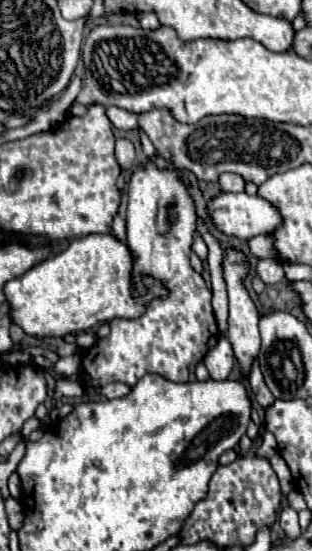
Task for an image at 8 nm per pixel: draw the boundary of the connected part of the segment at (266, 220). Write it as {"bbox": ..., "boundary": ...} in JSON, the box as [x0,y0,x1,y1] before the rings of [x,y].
{"bbox":[209,193,283,239],"boundary":[[[221,193],[211,201],[209,211],[213,223],[225,235],[235,235],[239,239],[271,235],[275,233],[275,227],[283,223],[283,219],[279,219],[279,209],[273,203],[247,193]]]}

